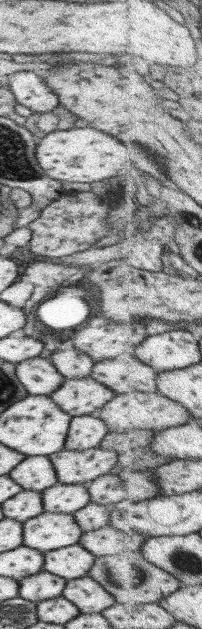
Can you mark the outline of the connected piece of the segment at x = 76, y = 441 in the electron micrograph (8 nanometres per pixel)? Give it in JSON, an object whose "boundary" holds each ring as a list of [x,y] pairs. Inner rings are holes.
{"boundary":[[[95,414],[73,416],[62,449],[84,450],[96,447],[107,433],[109,431],[104,422]]]}

